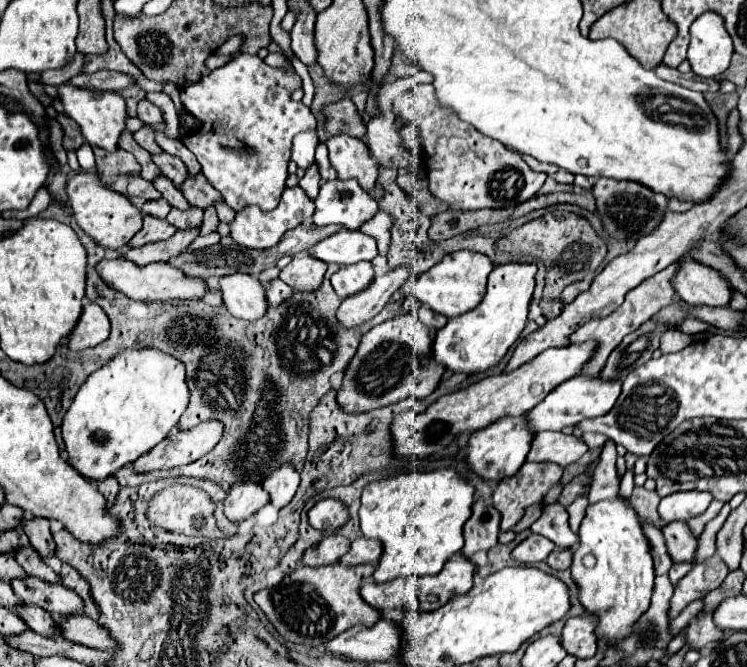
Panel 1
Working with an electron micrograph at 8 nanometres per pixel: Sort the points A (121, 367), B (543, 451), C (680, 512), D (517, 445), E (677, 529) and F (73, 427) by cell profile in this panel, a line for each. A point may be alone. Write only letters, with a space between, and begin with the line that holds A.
A F
B
C
D
E

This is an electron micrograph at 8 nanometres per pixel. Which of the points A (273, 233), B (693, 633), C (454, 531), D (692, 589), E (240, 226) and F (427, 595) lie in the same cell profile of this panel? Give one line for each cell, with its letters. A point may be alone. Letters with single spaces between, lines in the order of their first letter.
A E
B
C
D
F

